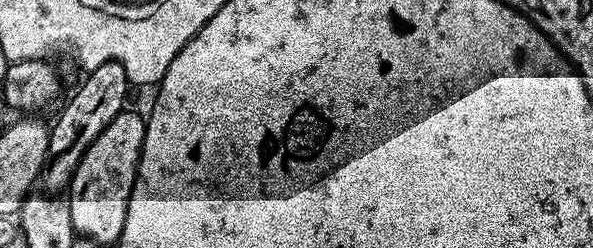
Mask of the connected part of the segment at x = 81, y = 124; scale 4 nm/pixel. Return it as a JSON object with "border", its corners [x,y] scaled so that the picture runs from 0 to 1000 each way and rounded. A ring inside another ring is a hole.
{"border":[[[165,258],[165,274],[147,286],[140,306],[142,335],[116,387],[115,415],[103,435],[94,496],[86,496],[81,532],[81,609],[71,706],[73,762],[81,774],[113,770],[145,597],[165,565],[165,532],[172,532],[172,516],[179,516],[179,500],[185,500],[185,484],[192,484],[192,468],[199,468],[214,415],[209,407],[216,395],[219,327],[206,258]]]}

